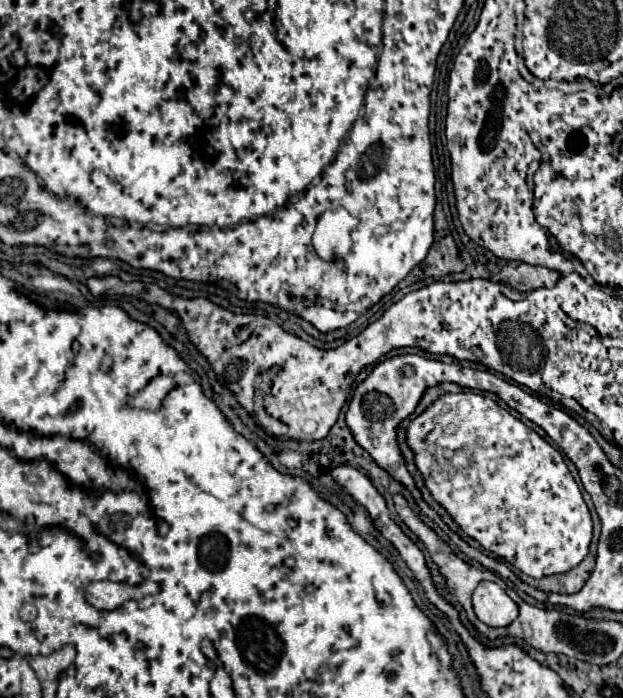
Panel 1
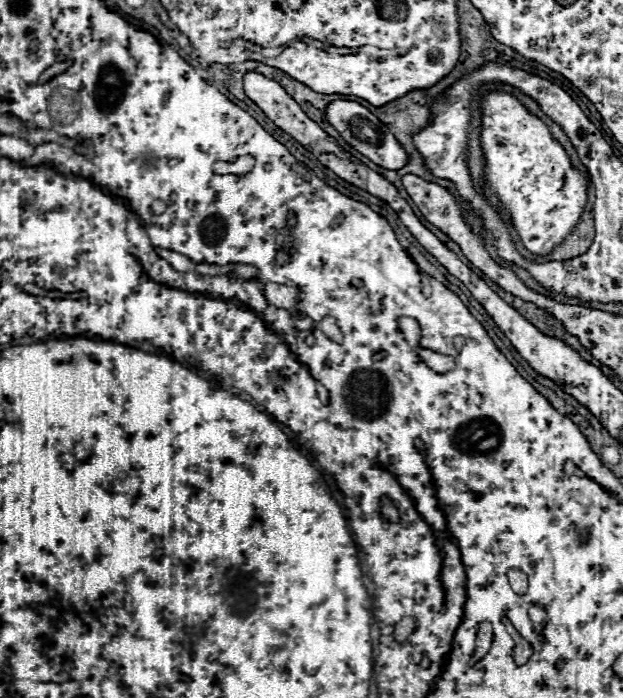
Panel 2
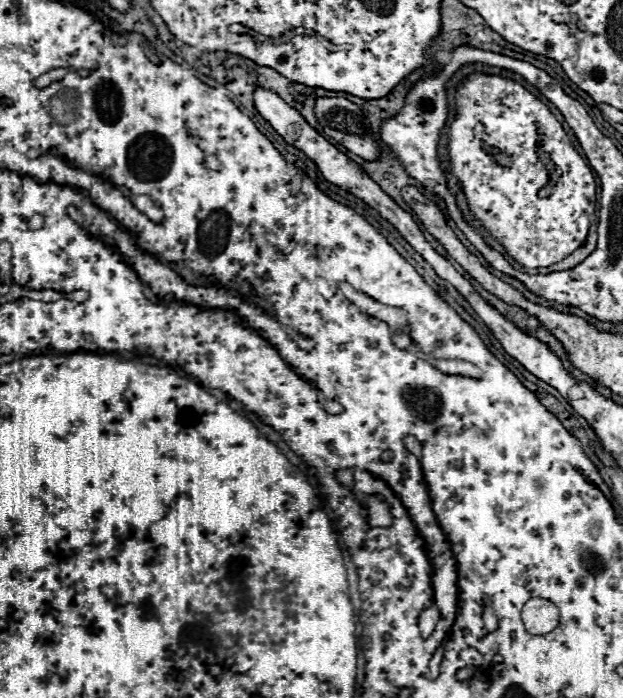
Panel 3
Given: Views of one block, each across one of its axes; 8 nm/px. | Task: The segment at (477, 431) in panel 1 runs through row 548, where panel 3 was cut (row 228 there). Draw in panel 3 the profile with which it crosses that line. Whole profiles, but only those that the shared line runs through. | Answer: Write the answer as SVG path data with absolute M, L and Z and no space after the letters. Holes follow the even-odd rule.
M470 74L458 86L456 118L448 126L448 134L452 174L458 178L472 214L512 258L526 268L544 268L582 246L596 208L596 178L570 144L560 122L536 96L508 78Z

